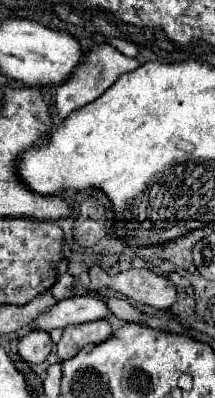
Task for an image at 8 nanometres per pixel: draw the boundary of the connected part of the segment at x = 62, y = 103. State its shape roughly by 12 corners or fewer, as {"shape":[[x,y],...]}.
{"shape":[[97,45],[55,87],[61,121],[99,99],[139,61]]}

